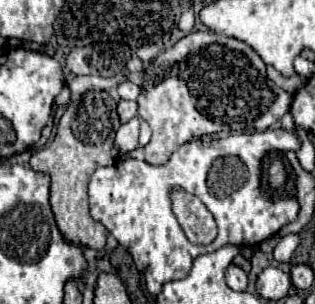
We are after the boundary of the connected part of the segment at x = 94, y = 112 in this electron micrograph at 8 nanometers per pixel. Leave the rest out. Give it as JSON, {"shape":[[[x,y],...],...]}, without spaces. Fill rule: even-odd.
{"shape":[[[90,90],[86,92],[80,100],[68,104],[66,112],[62,114],[60,122],[58,122],[58,130],[56,130],[56,138],[52,140],[52,144],[48,144],[44,150],[38,150],[32,154],[30,158],[30,166],[36,172],[46,172],[52,178],[50,184],[50,204],[52,204],[52,212],[56,214],[56,224],[60,228],[60,232],[64,234],[64,238],[72,244],[78,246],[88,246],[94,250],[102,250],[106,244],[106,228],[96,222],[90,216],[88,210],[88,180],[92,176],[92,172],[98,166],[108,166],[112,164],[112,146],[114,146],[114,134],[120,128],[120,120],[116,114],[116,102],[112,100],[112,96],[104,90]]]}

